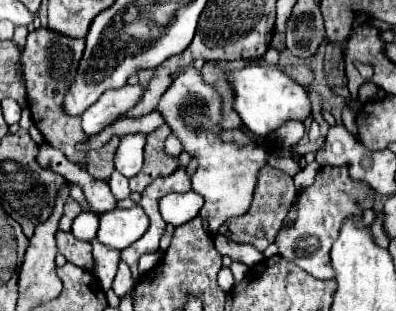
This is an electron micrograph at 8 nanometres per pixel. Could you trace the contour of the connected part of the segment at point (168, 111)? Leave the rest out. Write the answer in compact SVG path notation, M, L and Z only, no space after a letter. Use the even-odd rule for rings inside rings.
M187 66L171 82L167 92L161 96L159 106L155 108L155 112L163 116L171 132L181 140L183 150L189 152L193 160L197 160L197 170L191 182L193 182L193 190L205 198L205 204L199 216L203 218L203 226L207 228L209 234L217 234L219 226L227 218L247 212L253 198L257 172L265 164L267 152L269 152L269 148L263 144L239 148L235 144L223 142L221 130L217 128L217 124L215 126L207 124L207 114L211 114L213 110L221 112L221 104L211 104L211 102L221 102L219 98L213 100L213 96L219 96L219 92L203 80L201 72L195 66Z

